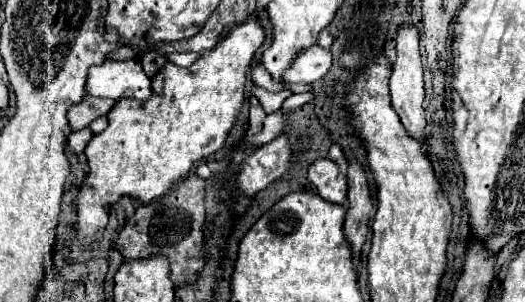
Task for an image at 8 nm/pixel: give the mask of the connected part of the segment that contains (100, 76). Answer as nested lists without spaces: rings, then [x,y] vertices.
[[[125,59],[125,61],[103,61],[101,65],[93,65],[87,73],[87,85],[85,85],[87,95],[93,97],[111,97],[111,99],[139,99],[147,101],[151,97],[151,79],[145,75],[141,61],[139,59]]]

